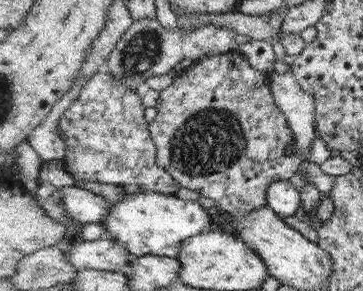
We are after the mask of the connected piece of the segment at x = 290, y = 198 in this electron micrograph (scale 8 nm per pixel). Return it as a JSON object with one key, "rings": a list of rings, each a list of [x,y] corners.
{"rings":[[[289,180],[272,182],[268,186],[267,205],[278,217],[292,217],[300,209],[302,193]]]}

